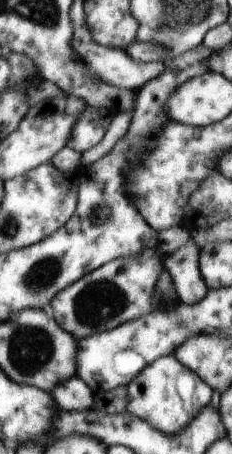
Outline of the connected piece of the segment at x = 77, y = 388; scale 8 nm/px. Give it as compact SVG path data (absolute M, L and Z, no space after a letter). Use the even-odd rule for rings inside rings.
M78 376L67 379L57 390L50 393L58 409L63 411L87 411L90 410L95 401L94 392L85 380Z

